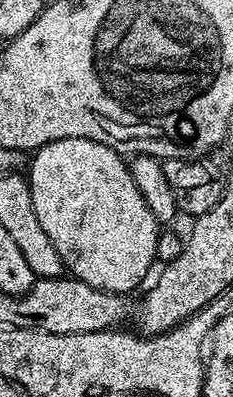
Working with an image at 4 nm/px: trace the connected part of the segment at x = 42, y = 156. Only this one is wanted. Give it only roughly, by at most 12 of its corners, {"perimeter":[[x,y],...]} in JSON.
{"perimeter":[[36,149],[38,221],[75,279],[129,294],[162,228],[121,153]]}

